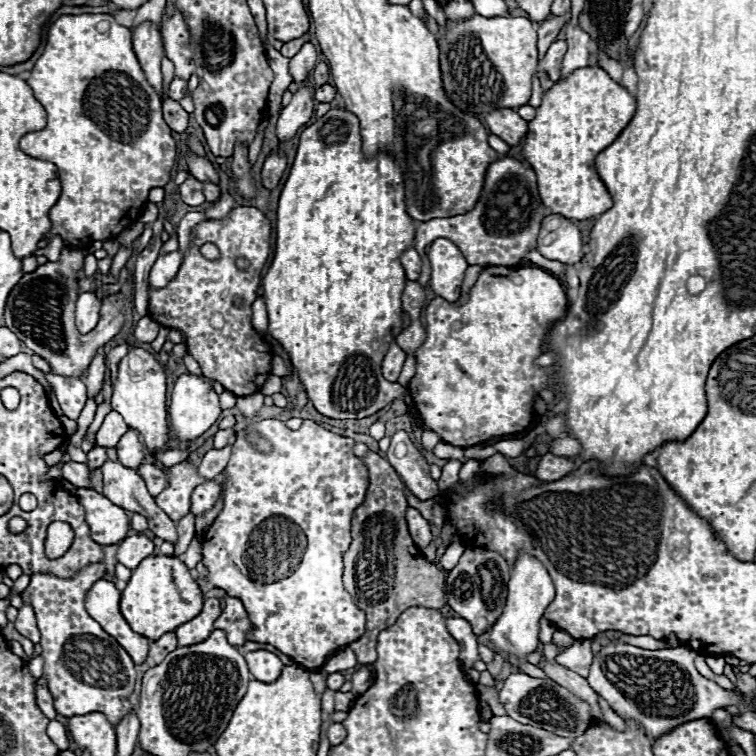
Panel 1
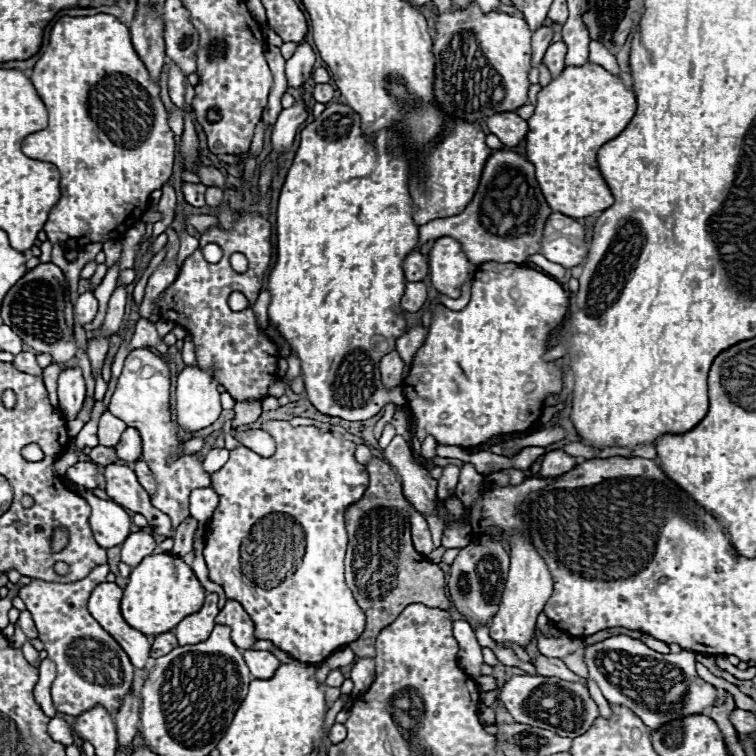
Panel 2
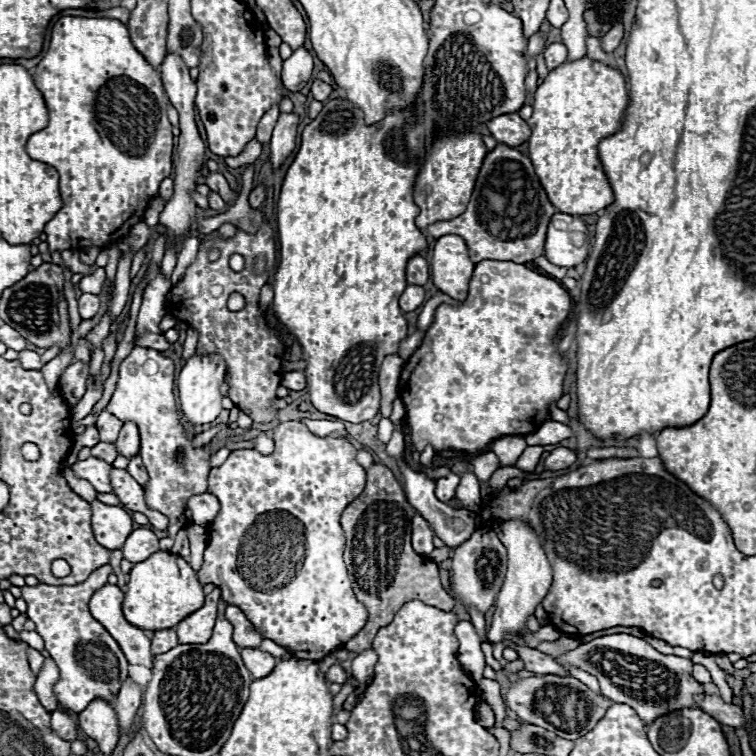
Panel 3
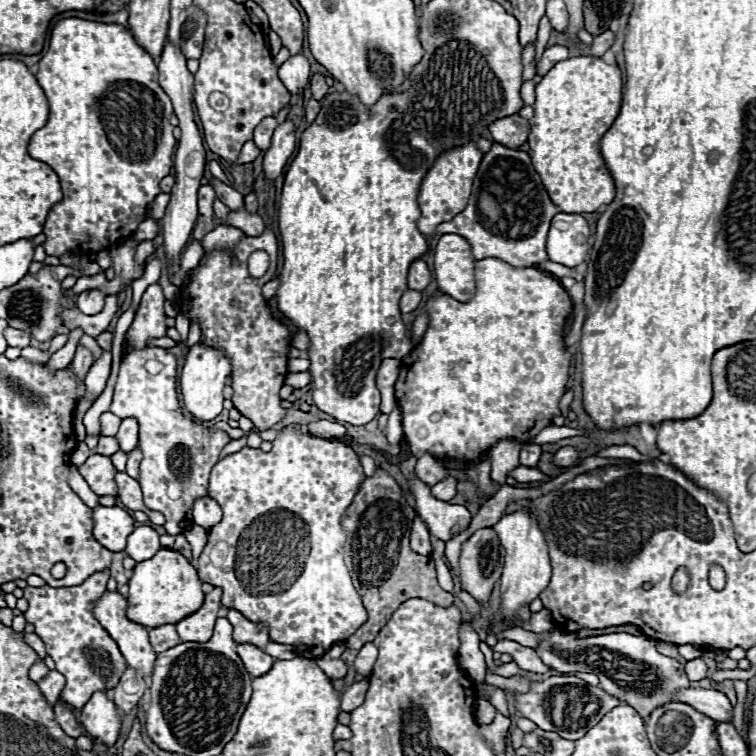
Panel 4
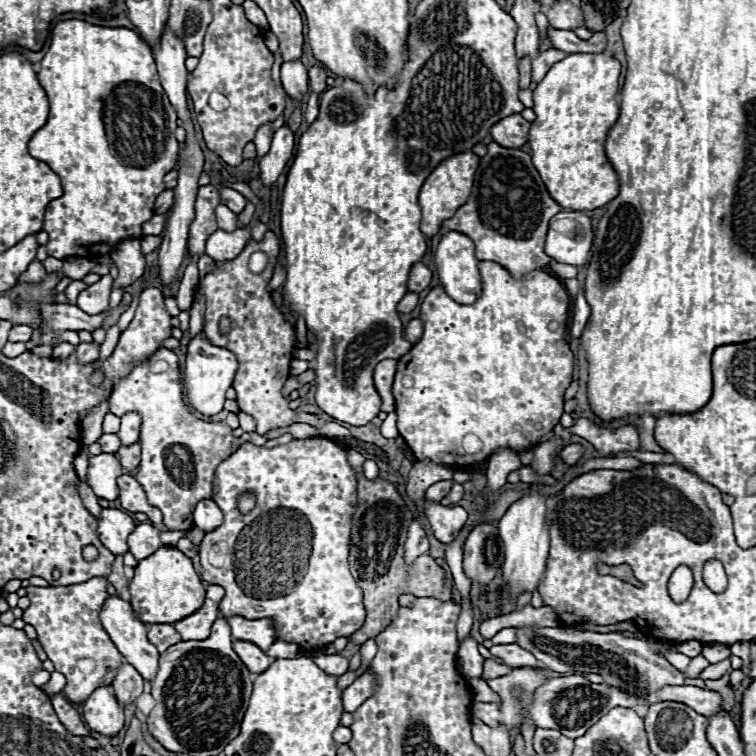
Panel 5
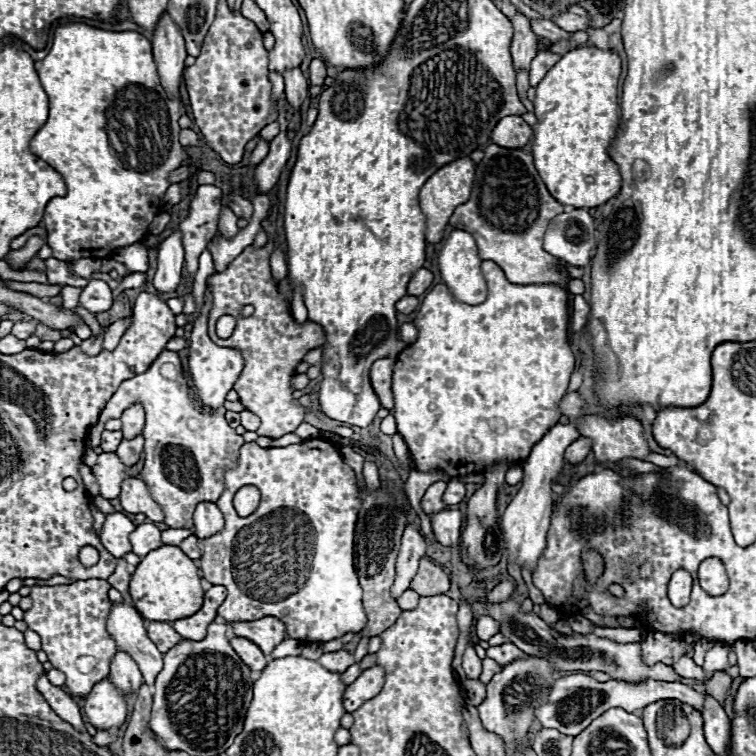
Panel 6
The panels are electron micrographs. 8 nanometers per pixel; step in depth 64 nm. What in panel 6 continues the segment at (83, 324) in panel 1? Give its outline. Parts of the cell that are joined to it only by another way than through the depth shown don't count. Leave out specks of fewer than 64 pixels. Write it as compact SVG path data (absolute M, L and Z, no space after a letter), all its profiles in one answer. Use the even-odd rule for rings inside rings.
M90 280L80 294L80 304L92 314L106 312L112 306L112 290L102 280Z

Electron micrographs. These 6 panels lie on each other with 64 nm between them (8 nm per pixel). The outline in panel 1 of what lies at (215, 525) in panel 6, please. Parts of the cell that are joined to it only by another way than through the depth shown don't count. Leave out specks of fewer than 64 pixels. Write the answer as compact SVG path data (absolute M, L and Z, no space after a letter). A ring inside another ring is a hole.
M210 480L206 484L196 486L196 490L190 496L190 504L192 504L190 512L194 516L202 516L204 512L208 512L216 504L218 496L220 496L220 486L216 480Z

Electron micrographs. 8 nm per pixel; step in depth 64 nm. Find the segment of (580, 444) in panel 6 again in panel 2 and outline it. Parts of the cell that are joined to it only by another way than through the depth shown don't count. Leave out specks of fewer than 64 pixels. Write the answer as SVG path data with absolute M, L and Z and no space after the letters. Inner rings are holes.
M552 450L548 454L544 454L544 460L542 460L542 468L540 468L540 474L544 478L556 478L568 470L572 470L576 466L576 458L562 452L562 450Z

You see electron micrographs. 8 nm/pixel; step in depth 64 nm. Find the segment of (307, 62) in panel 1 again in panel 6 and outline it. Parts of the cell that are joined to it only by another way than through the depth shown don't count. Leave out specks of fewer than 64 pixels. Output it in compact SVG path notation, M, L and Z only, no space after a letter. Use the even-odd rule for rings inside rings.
M292 68L284 72L286 82L286 100L294 108L294 112L300 112L302 102L308 98L308 80L304 78L300 68Z

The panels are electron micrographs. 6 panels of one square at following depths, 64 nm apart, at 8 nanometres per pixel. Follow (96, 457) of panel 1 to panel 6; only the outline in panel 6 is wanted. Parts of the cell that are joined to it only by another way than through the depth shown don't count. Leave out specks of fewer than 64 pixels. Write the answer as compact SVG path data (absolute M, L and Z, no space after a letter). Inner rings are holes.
M104 430L102 432L102 444L100 448L106 452L106 450L116 450L118 444L122 440L122 432L120 430Z

